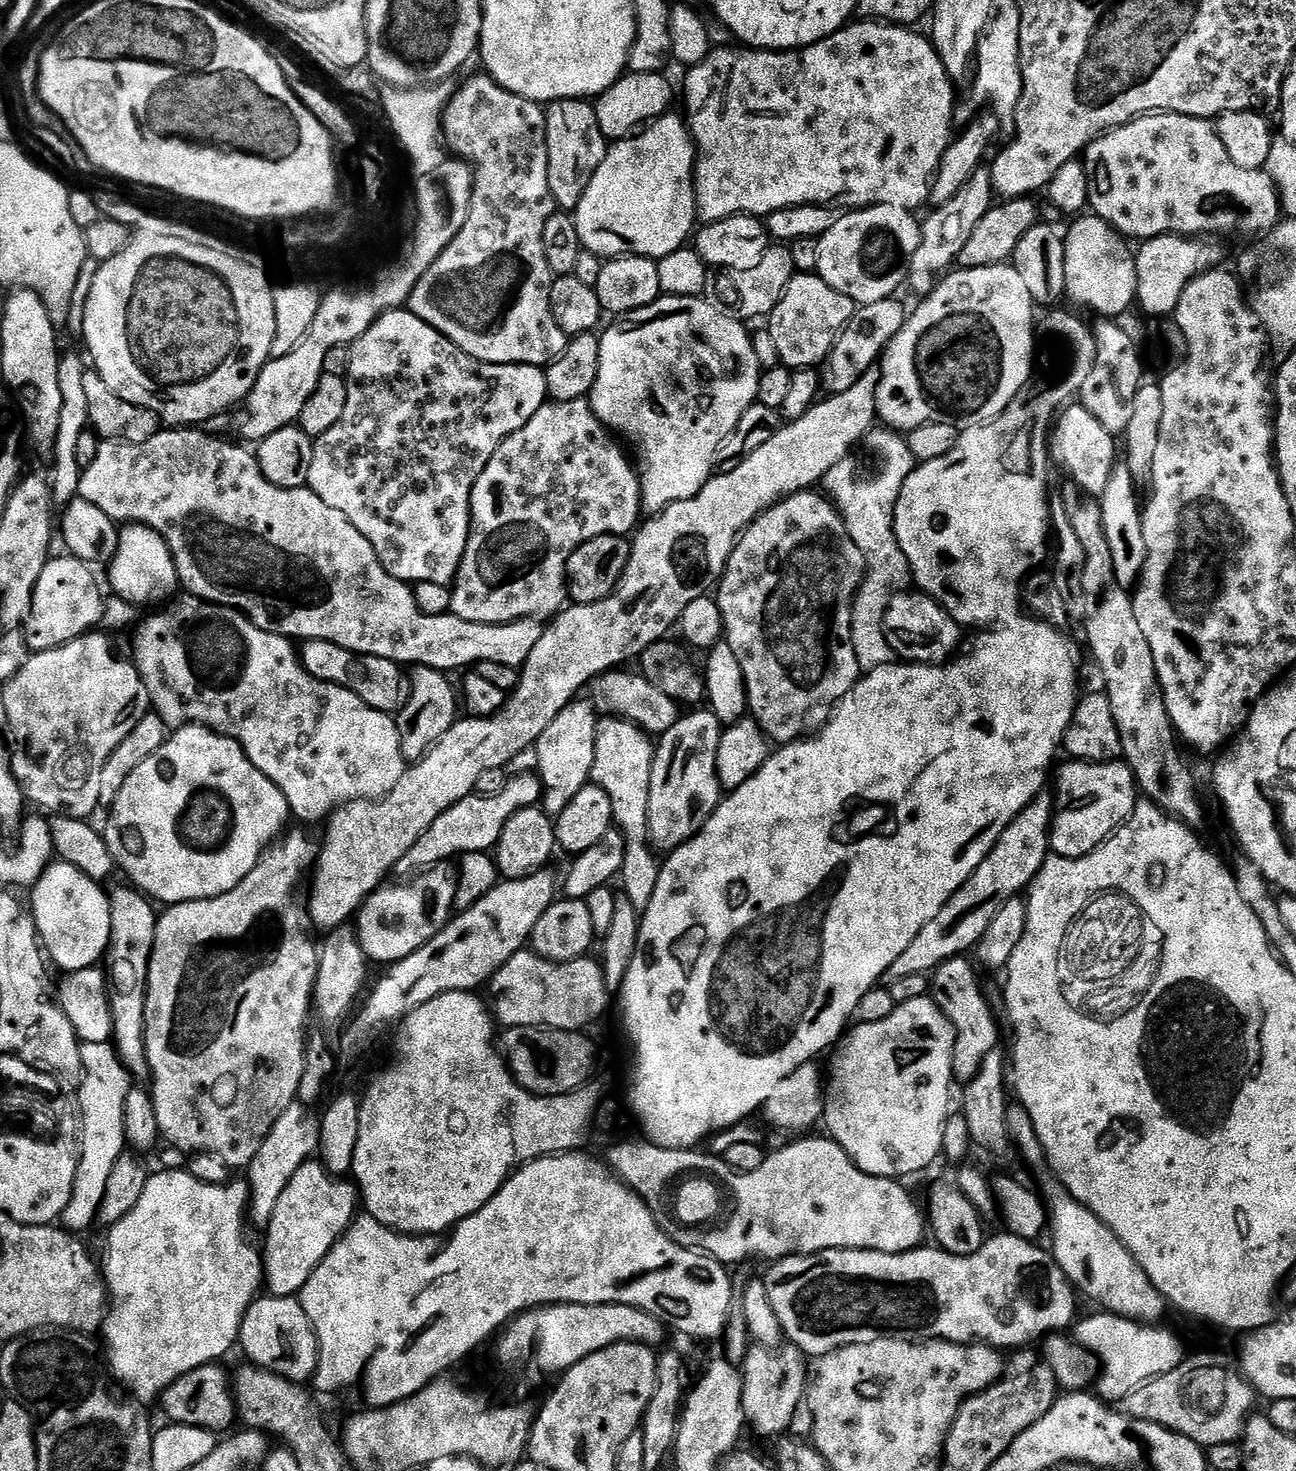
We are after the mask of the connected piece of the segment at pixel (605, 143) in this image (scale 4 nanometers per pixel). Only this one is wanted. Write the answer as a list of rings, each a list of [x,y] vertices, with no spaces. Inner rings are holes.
[[[587,99],[553,100],[546,108],[546,154],[548,155],[548,181],[550,194],[554,198],[557,209],[569,214],[575,213],[582,202],[582,194],[586,194],[586,186],[590,186],[590,178],[602,166],[610,147],[609,140],[598,130],[598,114],[595,107]]]

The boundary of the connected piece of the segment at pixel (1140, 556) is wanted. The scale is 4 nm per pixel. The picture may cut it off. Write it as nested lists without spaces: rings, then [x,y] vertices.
[[[1118,462],[1112,467],[1110,480],[1098,498],[1102,510],[1103,530],[1110,545],[1110,554],[1114,561],[1115,577],[1123,588],[1135,589],[1141,572],[1144,571],[1146,558],[1146,538],[1144,537],[1144,518],[1141,501],[1136,501],[1138,482],[1130,474],[1126,462]]]

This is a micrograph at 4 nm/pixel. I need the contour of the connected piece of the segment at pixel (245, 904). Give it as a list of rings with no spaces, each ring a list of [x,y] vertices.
[[[284,844],[273,846],[260,857],[260,860],[230,890],[209,900],[187,900],[185,904],[173,904],[159,913],[152,953],[148,959],[148,980],[144,989],[144,1045],[148,1055],[150,1091],[154,1102],[154,1114],[158,1116],[158,1130],[161,1137],[169,1140],[180,1152],[217,1156],[228,1164],[229,1169],[247,1169],[256,1157],[262,1142],[270,1134],[274,1122],[297,1099],[299,1083],[305,1064],[306,1033],[308,1012],[313,1011],[313,988],[316,972],[319,970],[317,941],[312,941],[313,922],[308,914],[305,893],[300,893],[300,883],[305,883],[306,873],[314,864],[314,848],[308,844]]]

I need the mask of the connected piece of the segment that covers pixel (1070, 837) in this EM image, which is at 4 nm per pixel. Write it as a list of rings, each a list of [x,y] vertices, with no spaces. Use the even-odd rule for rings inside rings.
[[[1069,759],[1068,764],[1060,768],[1060,773],[1055,773],[1054,784],[1054,811],[1052,814],[1052,830],[1050,833],[1050,848],[1055,855],[1062,858],[1077,860],[1090,854],[1104,843],[1120,825],[1125,824],[1130,818],[1138,799],[1136,776],[1131,768],[1124,762],[1111,764],[1088,764],[1085,760]]]

